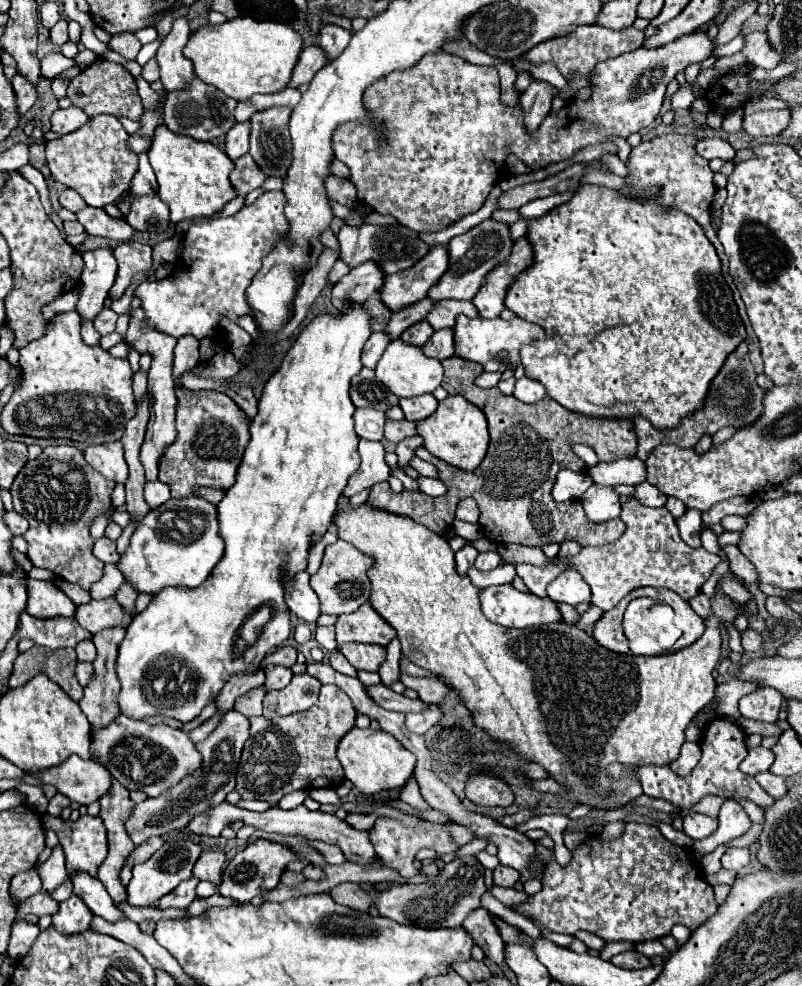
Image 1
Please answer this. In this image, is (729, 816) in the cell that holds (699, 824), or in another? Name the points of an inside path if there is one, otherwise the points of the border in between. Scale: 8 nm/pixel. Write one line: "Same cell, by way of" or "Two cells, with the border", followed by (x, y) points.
Two cells, with the border (696, 841), (700, 839), (705, 839), (706, 837), (712, 835), (714, 831), (716, 831), (716, 829), (718, 828), (717, 818)

